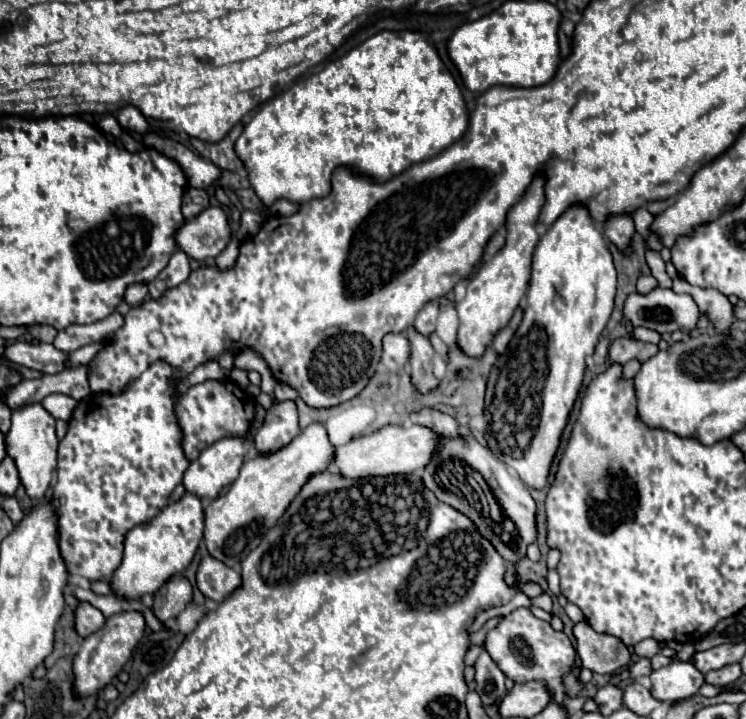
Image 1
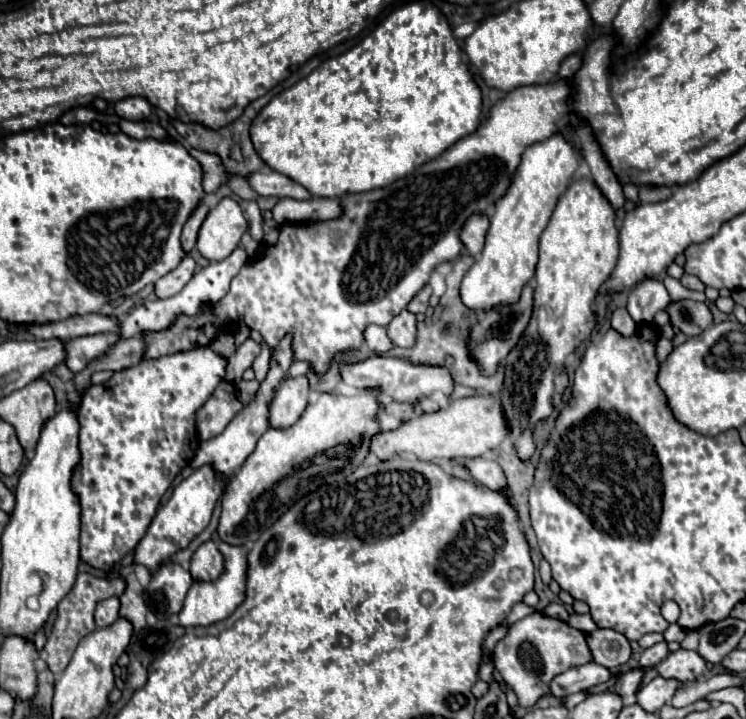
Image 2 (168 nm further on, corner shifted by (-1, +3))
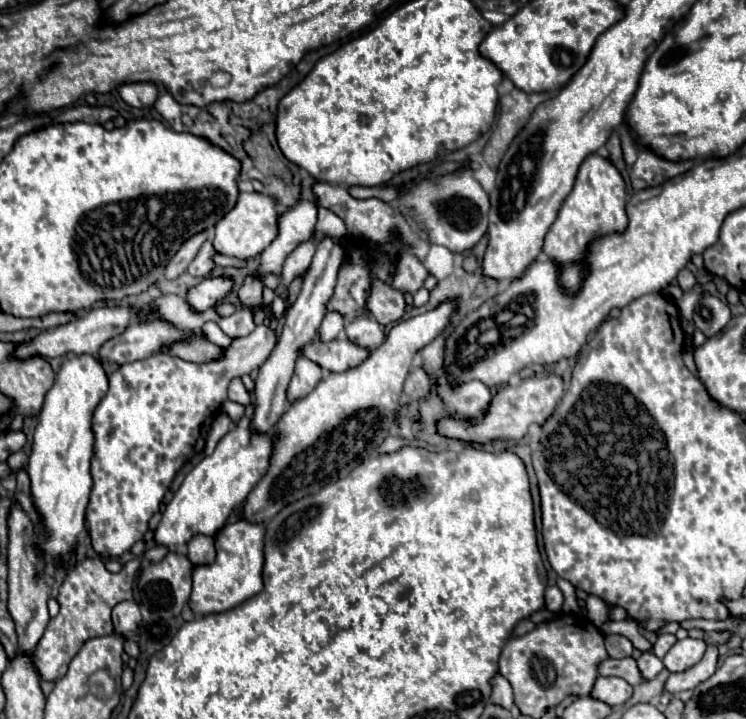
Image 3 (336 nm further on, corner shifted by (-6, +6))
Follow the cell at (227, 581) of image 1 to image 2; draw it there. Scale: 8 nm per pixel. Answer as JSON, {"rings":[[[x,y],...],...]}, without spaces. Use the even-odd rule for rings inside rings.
{"rings":[[[205,541],[191,557],[191,577],[197,581],[215,581],[223,573],[223,555],[215,541]]]}

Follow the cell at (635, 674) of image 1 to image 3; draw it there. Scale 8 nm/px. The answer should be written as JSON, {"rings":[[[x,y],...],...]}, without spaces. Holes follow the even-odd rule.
{"rings":[[[660,634],[658,640],[656,640],[654,646],[652,646],[652,652],[654,652],[658,658],[664,658],[666,652],[674,646],[674,642],[676,642],[676,636],[674,636],[674,634]]]}

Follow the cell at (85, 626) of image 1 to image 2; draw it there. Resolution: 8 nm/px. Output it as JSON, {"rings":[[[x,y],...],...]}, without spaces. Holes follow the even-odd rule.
{"rings":[[[109,597],[105,601],[101,601],[95,609],[95,623],[97,627],[107,627],[111,623],[115,623],[119,619],[119,599],[117,597]]]}

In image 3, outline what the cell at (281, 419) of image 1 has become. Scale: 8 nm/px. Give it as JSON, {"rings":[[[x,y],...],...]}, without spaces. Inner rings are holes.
{"rings":[[[304,356],[298,358],[294,376],[288,386],[288,402],[296,402],[296,400],[306,398],[316,388],[316,384],[320,380],[322,380],[322,368]]]}

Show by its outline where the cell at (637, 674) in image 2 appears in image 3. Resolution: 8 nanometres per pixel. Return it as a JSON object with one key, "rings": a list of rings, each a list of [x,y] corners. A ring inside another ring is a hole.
{"rings":[[[644,652],[644,654],[636,660],[636,664],[638,664],[640,674],[642,674],[644,680],[652,680],[652,678],[656,678],[656,676],[660,674],[660,670],[664,668],[662,660],[656,658],[652,652]]]}

